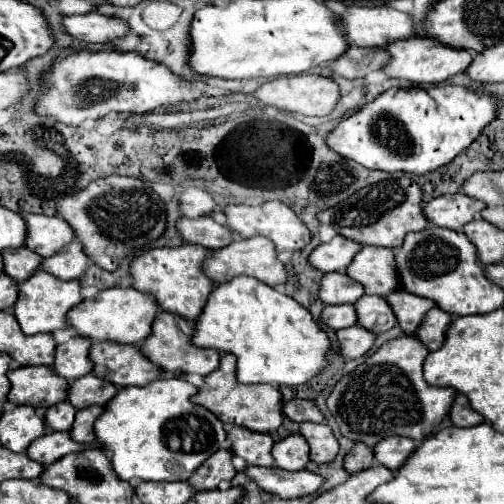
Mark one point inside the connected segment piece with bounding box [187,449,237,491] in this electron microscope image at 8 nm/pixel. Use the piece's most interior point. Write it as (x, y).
(218, 469)

